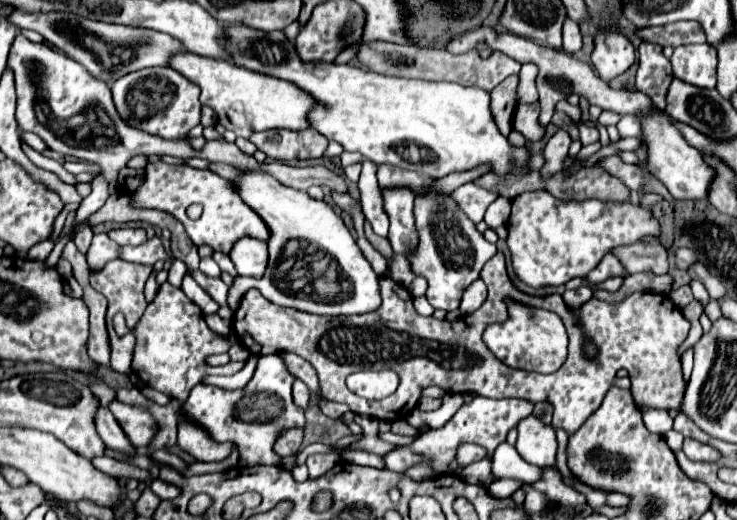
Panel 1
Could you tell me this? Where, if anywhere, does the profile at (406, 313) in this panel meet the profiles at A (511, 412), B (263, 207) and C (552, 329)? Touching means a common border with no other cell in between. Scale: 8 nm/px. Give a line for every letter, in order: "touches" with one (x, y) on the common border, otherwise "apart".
A: touches (506, 397)
B: touches (308, 311)
C: touches (506, 319)

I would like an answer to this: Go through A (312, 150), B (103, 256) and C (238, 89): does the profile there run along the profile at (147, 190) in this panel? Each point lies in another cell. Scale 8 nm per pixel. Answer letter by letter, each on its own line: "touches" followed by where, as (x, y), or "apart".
A: apart
B: apart
C: apart

